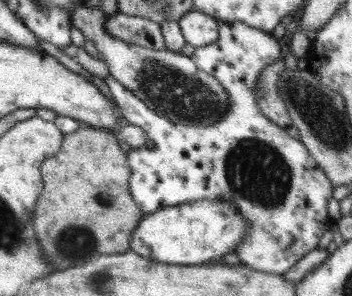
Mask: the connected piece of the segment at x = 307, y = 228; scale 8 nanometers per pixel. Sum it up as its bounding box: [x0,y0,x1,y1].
[105,22,334,275]

